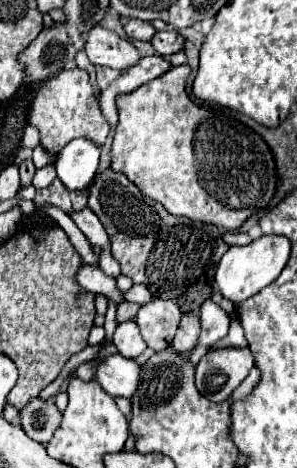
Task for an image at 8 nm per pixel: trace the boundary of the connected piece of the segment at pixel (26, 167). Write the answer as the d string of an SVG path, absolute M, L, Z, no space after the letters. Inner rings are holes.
M27 159L19 165L19 169L21 169L21 187L25 187L27 181L31 181L33 175L35 175L35 165L33 165L31 159Z

